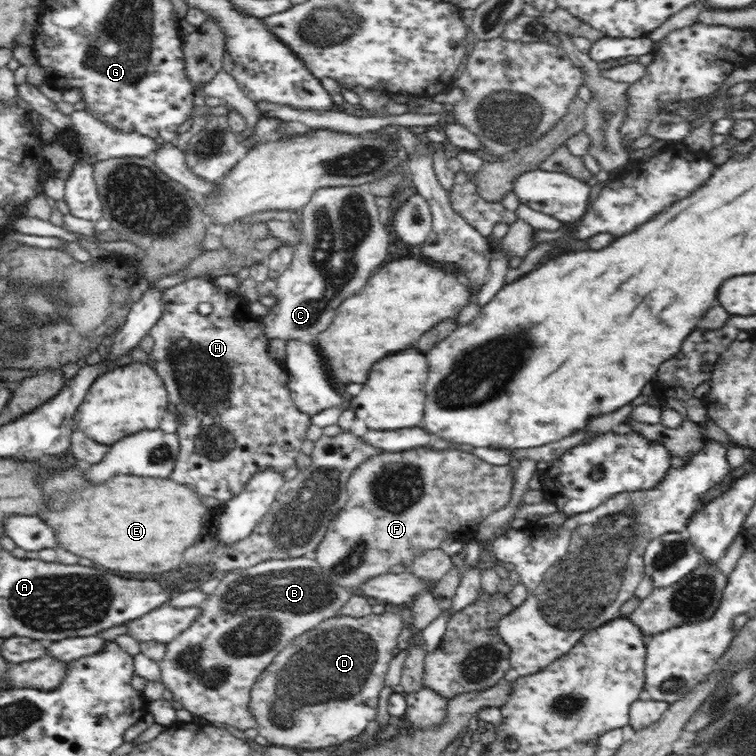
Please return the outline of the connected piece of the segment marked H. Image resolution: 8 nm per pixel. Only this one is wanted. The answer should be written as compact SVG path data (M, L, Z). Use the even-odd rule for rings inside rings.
M192 277L186 279L174 287L164 290L162 294L164 299L164 312L158 318L158 322L152 326L149 335L154 339L154 346L149 357L154 360L154 370L164 378L164 384L168 386L168 394L170 394L170 402L176 406L178 414L180 414L180 422L177 429L177 437L179 438L179 452L176 458L175 469L171 472L171 479L183 483L184 486L191 487L192 490L197 491L199 495L213 496L223 502L232 500L258 473L262 473L262 468L270 468L270 462L262 462L262 460L276 460L276 473L288 470L290 466L296 464L296 460L290 460L290 456L294 452L298 452L301 448L294 448L294 446L302 447L302 442L306 440L306 430L309 429L312 420L310 415L298 410L296 404L291 398L291 391L288 387L289 374L278 366L270 356L268 356L268 337L264 334L262 327L262 319L257 316L252 316L250 312L250 301L244 298L244 295L234 293L228 297L226 293L222 293L222 289L212 285L207 278ZM208 302L212 305L212 312L208 315L202 315L198 312L198 304ZM258 446L292 446L292 448L258 448Z

